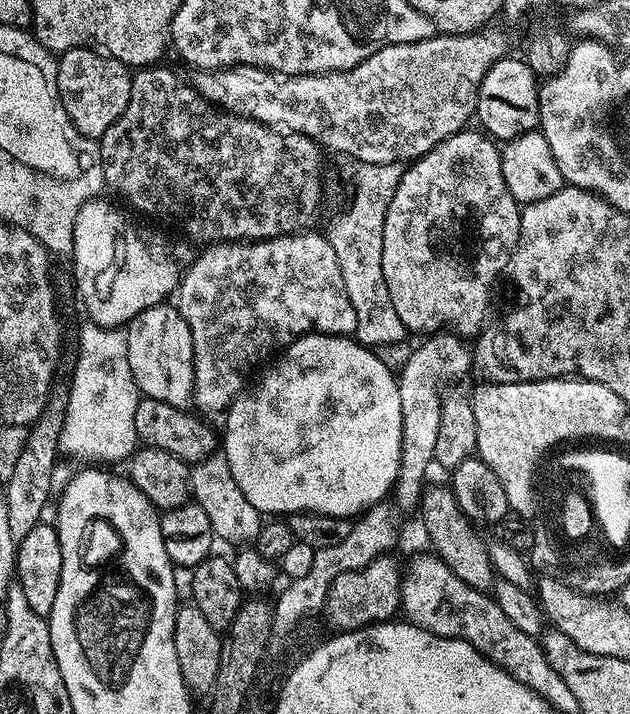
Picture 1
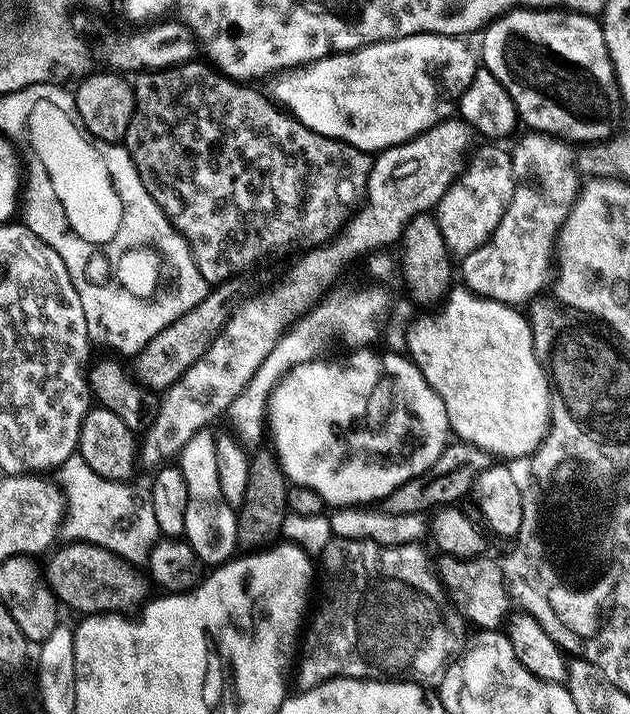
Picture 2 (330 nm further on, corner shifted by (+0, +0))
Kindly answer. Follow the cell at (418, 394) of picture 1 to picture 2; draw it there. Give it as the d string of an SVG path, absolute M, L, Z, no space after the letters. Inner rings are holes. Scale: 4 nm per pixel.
M529 131L527 135L517 142L516 148L511 149L516 185L510 198L510 206L506 206L506 214L502 214L502 222L498 222L494 234L487 242L478 246L478 250L474 250L469 256L463 257L458 264L459 279L460 276L464 279L461 281L468 291L483 300L497 300L513 306L527 305L543 293L540 292L543 288L545 291L550 278L554 243L561 225L572 209L572 203L576 201L578 191L578 173L573 167L573 149L565 141L554 136L546 136L543 132Z

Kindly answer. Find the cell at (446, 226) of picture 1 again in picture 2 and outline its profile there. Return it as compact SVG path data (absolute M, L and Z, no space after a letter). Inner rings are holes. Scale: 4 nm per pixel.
M484 142L480 149L477 147L467 157L462 171L453 180L452 185L436 203L434 215L442 230L442 238L453 257L469 256L474 250L478 250L478 246L487 242L494 234L498 222L502 222L506 206L510 206L510 198L516 185L512 153L507 147L500 147L504 146L496 142Z

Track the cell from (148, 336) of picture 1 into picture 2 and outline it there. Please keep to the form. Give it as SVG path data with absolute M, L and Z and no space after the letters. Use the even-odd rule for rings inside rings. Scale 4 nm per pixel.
M211 431L196 432L184 449L181 450L178 457L178 467L182 478L186 478L186 526L184 527L183 539L198 554L201 564L211 566L223 566L233 559L237 551L236 540L236 517L237 509L232 508L222 498L222 486L218 486L218 454L216 453L216 436Z

